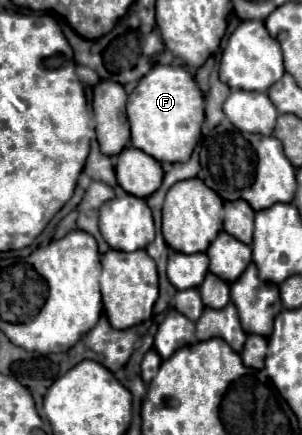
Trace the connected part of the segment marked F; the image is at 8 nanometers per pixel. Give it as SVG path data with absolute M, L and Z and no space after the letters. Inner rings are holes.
M156 64L128 94L128 122L134 148L154 156L158 162L186 162L200 140L200 128L204 122L204 96L184 66Z

